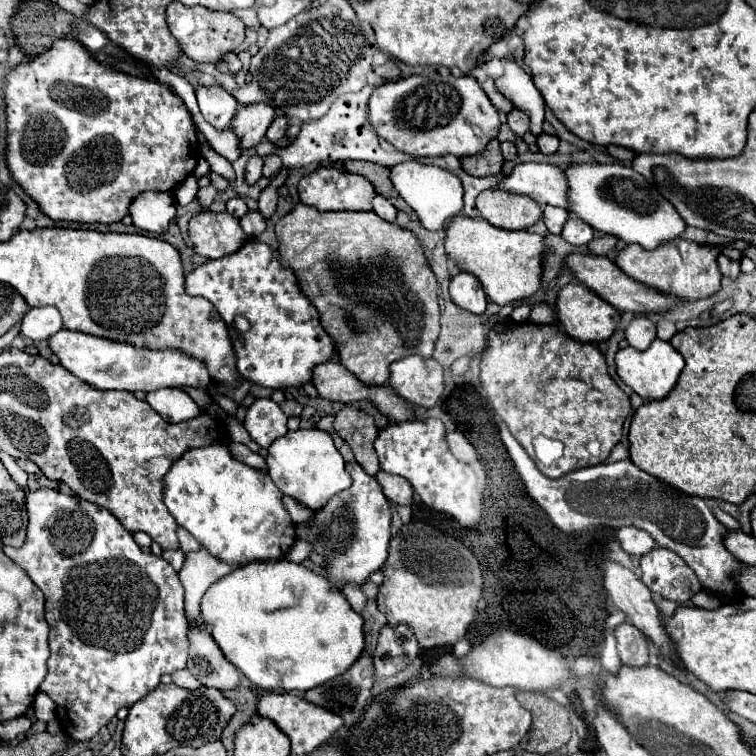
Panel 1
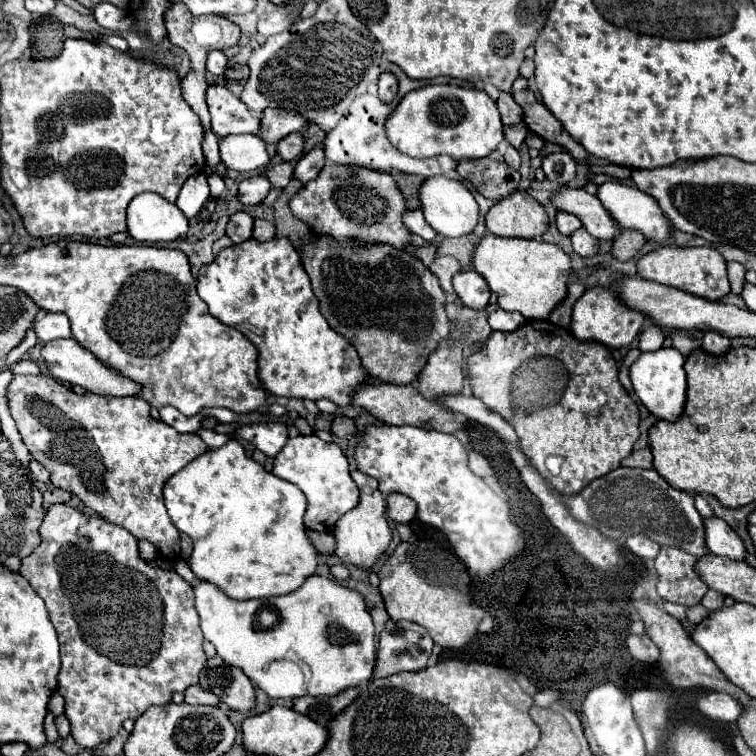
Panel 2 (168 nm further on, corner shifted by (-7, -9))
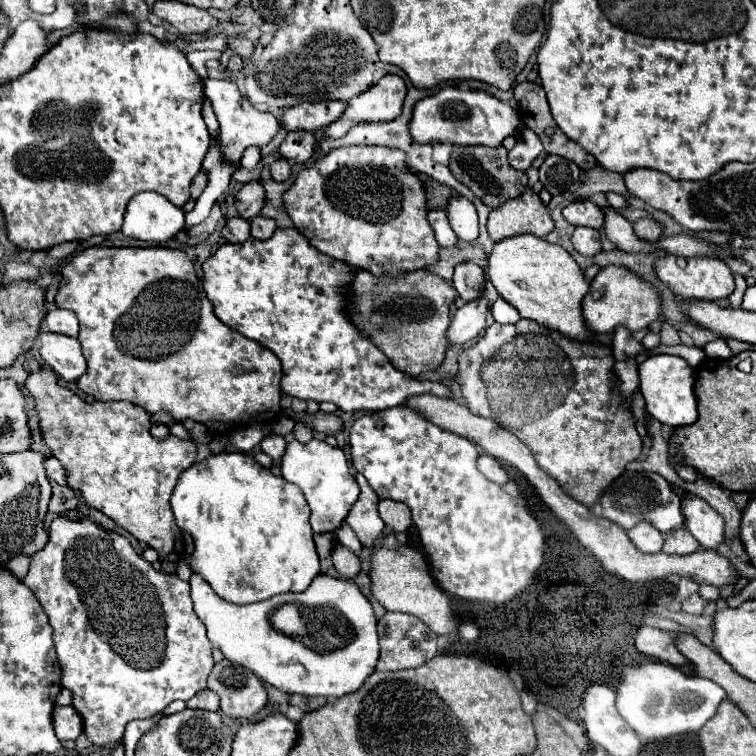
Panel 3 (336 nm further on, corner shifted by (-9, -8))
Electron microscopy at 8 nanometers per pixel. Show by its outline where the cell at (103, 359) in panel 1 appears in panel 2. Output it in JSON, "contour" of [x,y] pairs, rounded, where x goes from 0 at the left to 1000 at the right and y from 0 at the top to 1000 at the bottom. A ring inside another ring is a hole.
{"contour":[[[97,446],[60,454],[54,462],[54,470],[57,470],[70,499],[75,499],[86,507],[94,507],[94,509],[104,509],[112,517],[120,517],[128,522],[149,522],[149,525],[168,525],[168,522],[184,522],[187,520],[184,507],[179,507],[171,499],[157,496],[152,488],[139,485],[136,478],[131,478],[123,467],[118,467],[112,459],[107,459]]]}

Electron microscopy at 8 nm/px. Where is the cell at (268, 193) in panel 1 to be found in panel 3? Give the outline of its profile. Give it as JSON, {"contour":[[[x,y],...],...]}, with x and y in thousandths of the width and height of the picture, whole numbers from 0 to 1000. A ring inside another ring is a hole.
{"contour":[[[512,98],[499,111],[462,132],[462,140],[454,153],[438,167],[433,167],[430,177],[438,183],[448,183],[456,180],[475,161],[522,159],[530,153],[536,124],[536,108],[522,98]]]}

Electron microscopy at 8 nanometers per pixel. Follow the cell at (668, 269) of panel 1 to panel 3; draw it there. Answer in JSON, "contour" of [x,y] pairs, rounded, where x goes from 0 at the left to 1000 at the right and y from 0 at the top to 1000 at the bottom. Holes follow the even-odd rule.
{"contour":[[[874,339],[866,344],[866,360],[877,376],[882,376],[896,392],[903,397],[933,397],[946,399],[951,394],[962,394],[970,384],[970,362],[964,352],[954,341],[935,341],[935,339],[919,339],[919,341],[903,341],[903,339]]]}

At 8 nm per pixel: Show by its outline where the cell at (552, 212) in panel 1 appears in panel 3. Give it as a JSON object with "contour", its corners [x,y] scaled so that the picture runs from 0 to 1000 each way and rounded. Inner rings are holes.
{"contour":[[[761,265],[750,275],[745,275],[745,286],[761,296],[761,299],[779,299],[779,302],[795,302],[800,294],[800,283],[795,272],[779,267],[779,265]]]}

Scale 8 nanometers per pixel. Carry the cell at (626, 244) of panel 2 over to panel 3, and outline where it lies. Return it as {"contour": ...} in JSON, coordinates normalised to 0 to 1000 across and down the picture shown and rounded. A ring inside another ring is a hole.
{"contour":[[[861,288],[843,291],[843,294],[837,296],[837,304],[840,304],[840,310],[843,310],[845,315],[858,317],[858,320],[869,320],[869,317],[874,315],[874,310],[877,310],[877,299],[874,299],[874,294],[861,291]]]}

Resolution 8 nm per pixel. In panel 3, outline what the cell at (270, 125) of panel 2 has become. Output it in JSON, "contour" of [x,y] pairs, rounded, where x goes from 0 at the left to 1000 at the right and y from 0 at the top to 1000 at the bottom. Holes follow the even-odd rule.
{"contour":[[[451,132],[401,135],[401,138],[393,138],[374,148],[372,164],[380,175],[388,175],[388,172],[417,175],[417,172],[427,172],[430,167],[443,161],[443,156],[448,156],[456,148],[456,143],[459,143],[459,138]]]}

